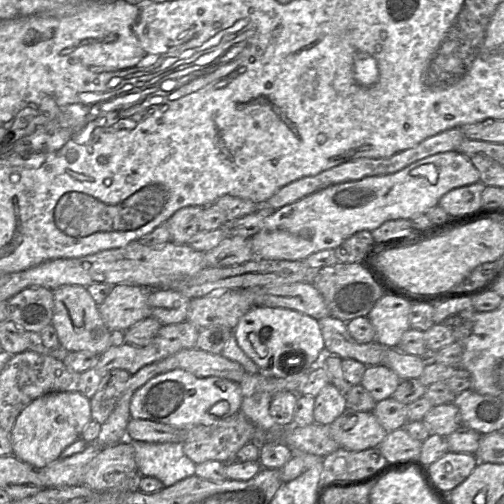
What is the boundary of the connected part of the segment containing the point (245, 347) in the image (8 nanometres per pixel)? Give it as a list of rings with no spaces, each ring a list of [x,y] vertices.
[[[254,306],[241,317],[233,330],[239,347],[267,376],[286,377],[285,359],[299,355],[304,361],[304,369],[311,370],[322,362],[325,344],[319,321],[307,314],[286,308]]]

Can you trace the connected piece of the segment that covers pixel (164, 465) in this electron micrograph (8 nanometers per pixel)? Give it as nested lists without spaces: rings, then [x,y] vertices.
[[[131,440],[131,444],[139,474],[157,478],[164,487],[195,475],[196,464],[184,454],[184,443]]]

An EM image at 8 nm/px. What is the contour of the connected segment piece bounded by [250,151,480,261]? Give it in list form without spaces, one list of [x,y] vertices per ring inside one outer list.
[[[448,151],[418,160],[395,173],[367,176],[360,180],[330,185],[271,212],[265,218],[260,231],[250,238],[253,258],[305,261],[308,256],[319,251],[335,250],[359,231],[371,232],[386,221],[410,219],[425,214],[437,206],[440,199],[452,189],[474,184],[479,180],[480,172],[468,157],[459,151]]]

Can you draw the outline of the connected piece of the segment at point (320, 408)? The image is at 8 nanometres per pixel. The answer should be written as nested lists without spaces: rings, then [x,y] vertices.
[[[328,383],[315,397],[314,422],[330,425],[347,410],[347,398],[332,383]]]

